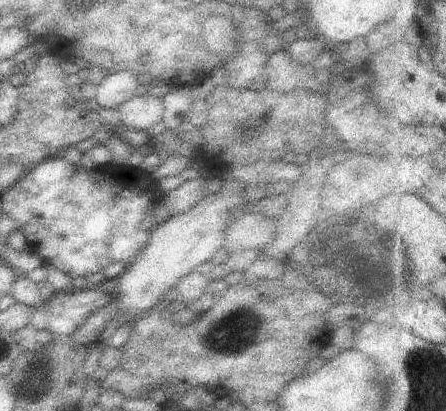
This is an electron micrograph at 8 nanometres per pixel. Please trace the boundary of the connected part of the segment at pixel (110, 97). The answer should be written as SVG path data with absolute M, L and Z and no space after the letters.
M116 71L105 76L96 87L95 101L103 108L118 110L128 99L137 94L140 84L137 74L131 71Z

